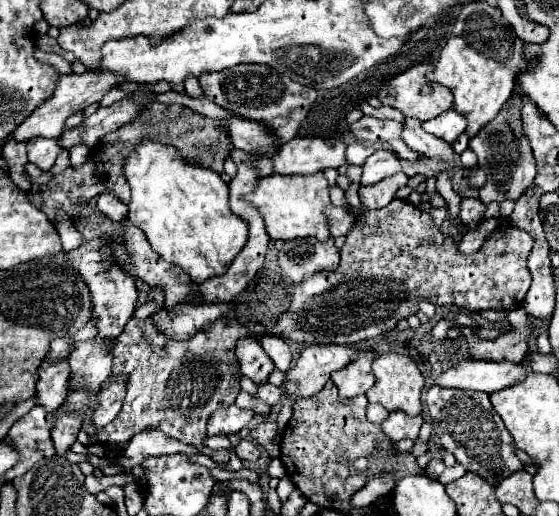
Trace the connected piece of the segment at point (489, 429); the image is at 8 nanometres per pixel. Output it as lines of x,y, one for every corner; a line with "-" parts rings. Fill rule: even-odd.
433,385
427,391
427,407
431,415
431,425
445,451
451,451
467,471
481,475
483,479
499,481
515,471
523,469
523,463
515,455
515,443
509,431
505,429
501,417
493,411
489,395
483,391
465,391
465,389
445,389

